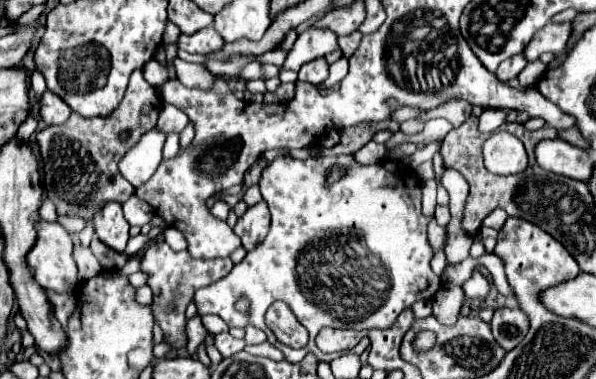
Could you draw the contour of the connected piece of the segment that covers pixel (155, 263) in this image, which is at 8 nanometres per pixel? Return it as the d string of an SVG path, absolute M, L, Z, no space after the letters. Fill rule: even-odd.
M159 242L157 246L147 248L147 252L141 258L139 270L149 276L147 278L147 286L153 290L151 310L155 314L155 322L163 330L163 342L167 346L171 346L173 350L181 350L181 348L187 346L187 332L185 332L187 318L185 318L185 310L187 310L189 302L193 300L195 290L217 282L231 268L233 268L233 262L229 258L195 260L195 258L191 258L189 252L175 252L175 250L171 250L169 244L165 244L165 242Z

